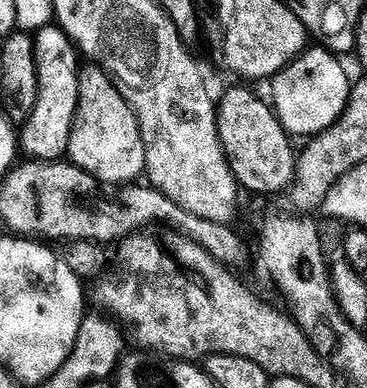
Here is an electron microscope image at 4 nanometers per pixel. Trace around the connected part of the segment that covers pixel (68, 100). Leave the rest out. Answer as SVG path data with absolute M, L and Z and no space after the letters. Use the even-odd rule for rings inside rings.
M50 24L44 28L40 28L36 32L33 40L35 66L37 67L37 99L35 105L30 111L29 119L25 128L19 134L19 146L20 149L29 155L30 159L37 162L55 162L62 159L68 148L68 139L71 136L72 122L75 120L76 102L79 97L79 79L78 79L78 62L75 62L75 54L77 56L76 49L71 45L71 42L61 30L60 27Z

